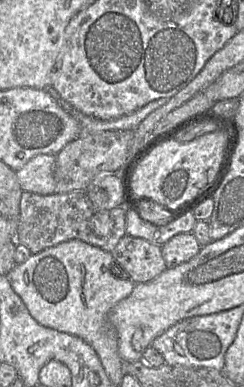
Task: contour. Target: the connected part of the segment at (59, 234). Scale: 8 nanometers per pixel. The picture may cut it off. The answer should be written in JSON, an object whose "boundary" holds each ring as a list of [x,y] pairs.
{"boundary":[[[23,191],[21,195],[16,243],[26,246],[32,254],[73,239],[81,240],[111,253],[125,235],[124,205],[111,210],[98,209],[91,203],[85,191],[52,195]]]}

